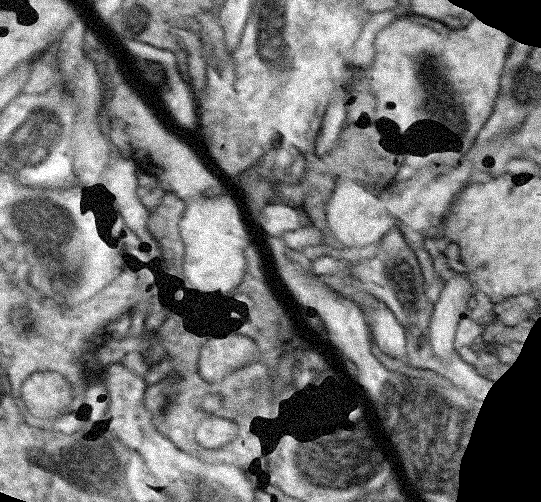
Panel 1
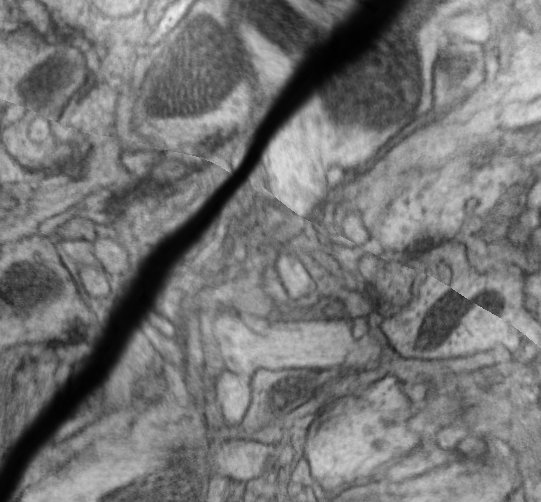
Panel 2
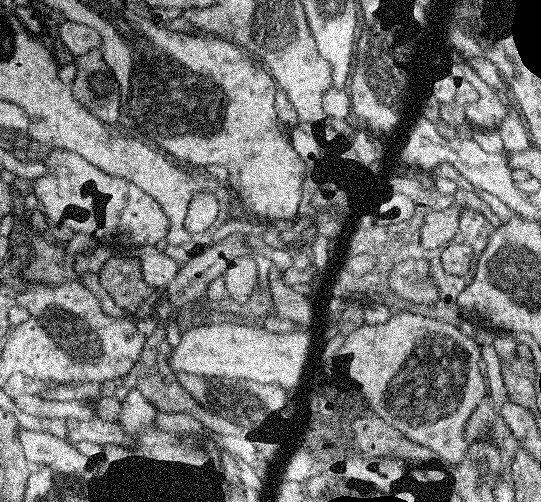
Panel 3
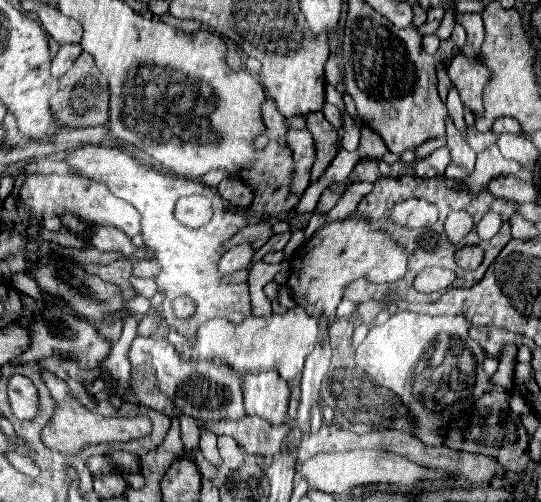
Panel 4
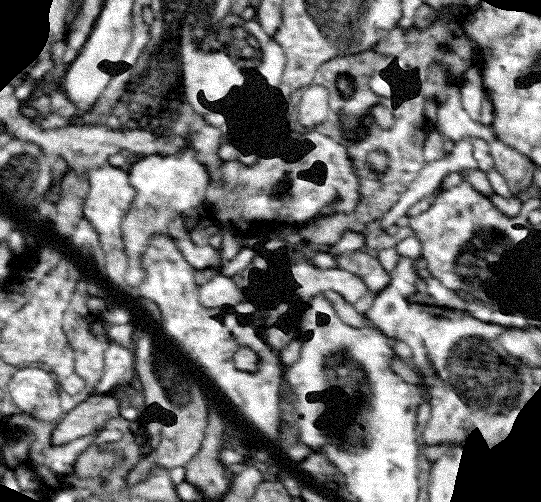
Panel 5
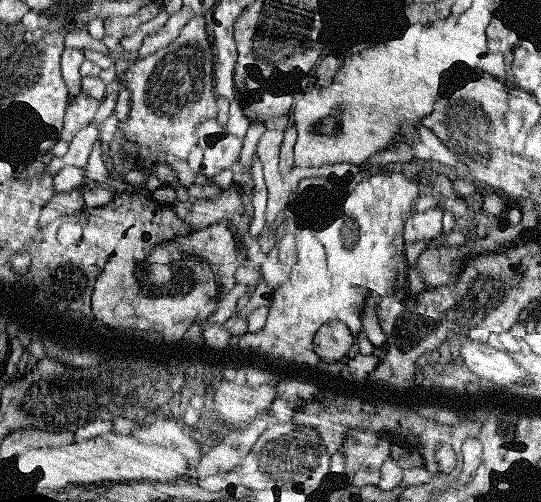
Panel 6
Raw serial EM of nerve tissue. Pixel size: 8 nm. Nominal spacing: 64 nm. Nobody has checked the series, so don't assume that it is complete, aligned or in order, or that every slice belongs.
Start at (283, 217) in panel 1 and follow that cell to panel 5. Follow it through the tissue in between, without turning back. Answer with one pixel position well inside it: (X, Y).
(219, 290)

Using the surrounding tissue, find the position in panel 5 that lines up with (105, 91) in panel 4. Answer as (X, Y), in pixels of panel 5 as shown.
(335, 476)

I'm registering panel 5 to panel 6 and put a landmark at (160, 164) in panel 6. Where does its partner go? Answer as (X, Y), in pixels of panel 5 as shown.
(433, 218)

